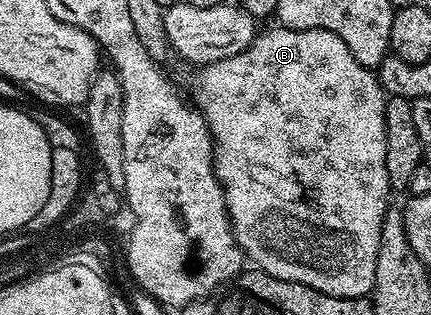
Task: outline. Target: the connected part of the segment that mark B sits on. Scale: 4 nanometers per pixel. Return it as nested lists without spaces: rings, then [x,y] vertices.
[[[274,27],[260,32],[253,39],[250,49],[229,59],[217,63],[198,66],[194,70],[195,78],[191,81],[190,100],[211,132],[215,159],[215,174],[223,188],[227,213],[231,217],[231,230],[237,243],[248,258],[256,261],[258,268],[277,279],[296,281],[313,287],[325,295],[334,297],[366,298],[375,287],[375,247],[377,244],[377,226],[383,222],[385,211],[389,207],[387,196],[393,193],[389,183],[389,171],[385,171],[385,107],[387,97],[379,83],[378,76],[366,69],[345,47],[333,31],[324,29],[285,29]]]

